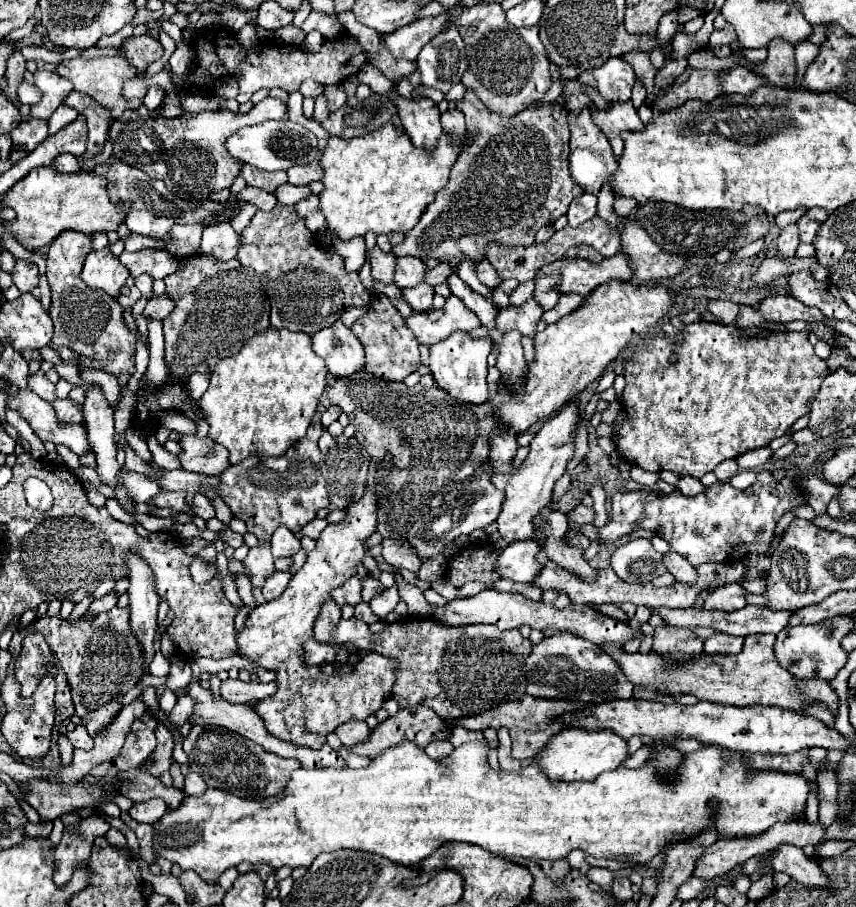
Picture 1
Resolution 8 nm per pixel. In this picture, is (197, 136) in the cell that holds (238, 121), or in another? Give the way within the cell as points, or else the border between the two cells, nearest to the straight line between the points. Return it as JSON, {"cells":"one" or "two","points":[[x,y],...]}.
{"cells":"one","points":[[217,126]]}

